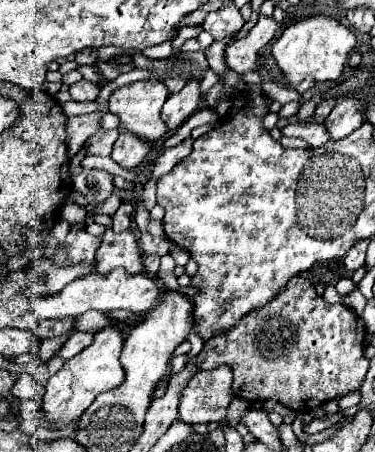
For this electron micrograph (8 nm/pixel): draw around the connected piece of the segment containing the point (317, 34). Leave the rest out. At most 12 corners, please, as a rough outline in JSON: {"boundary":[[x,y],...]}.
{"boundary":[[327,16],[285,28],[273,58],[293,86],[337,80],[355,34]]}

